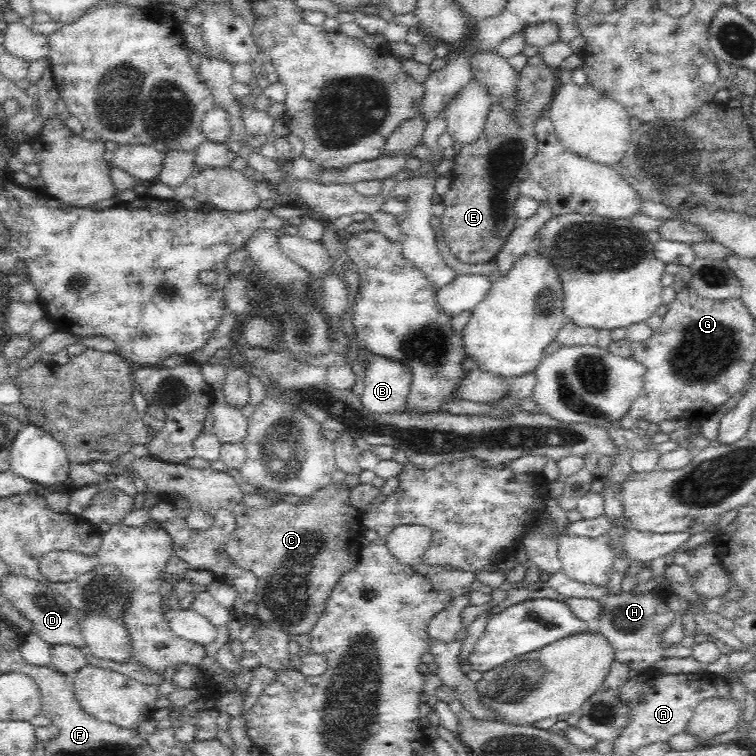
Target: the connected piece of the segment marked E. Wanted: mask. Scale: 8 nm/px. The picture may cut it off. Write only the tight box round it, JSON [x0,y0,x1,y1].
[440,49,559,263]

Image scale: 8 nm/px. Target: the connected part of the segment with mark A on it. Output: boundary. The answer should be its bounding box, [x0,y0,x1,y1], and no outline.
[614,667,729,753]

